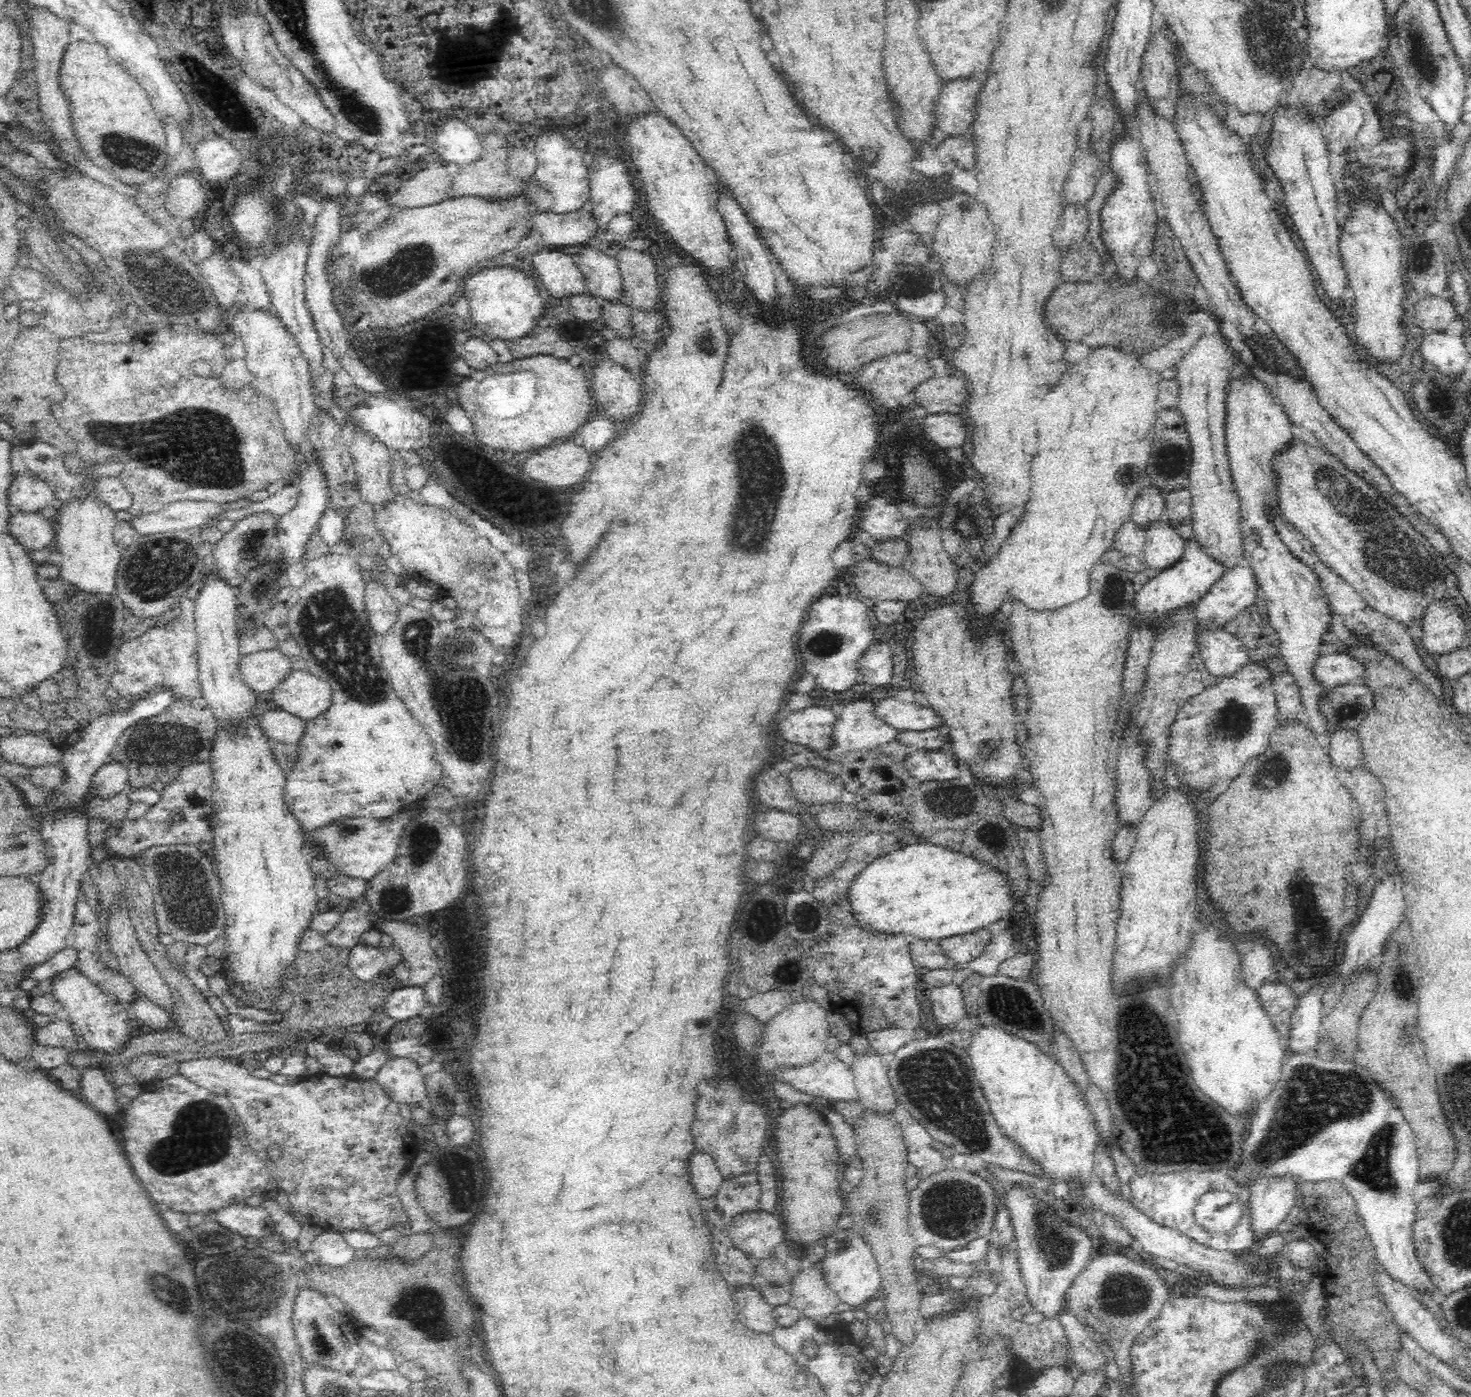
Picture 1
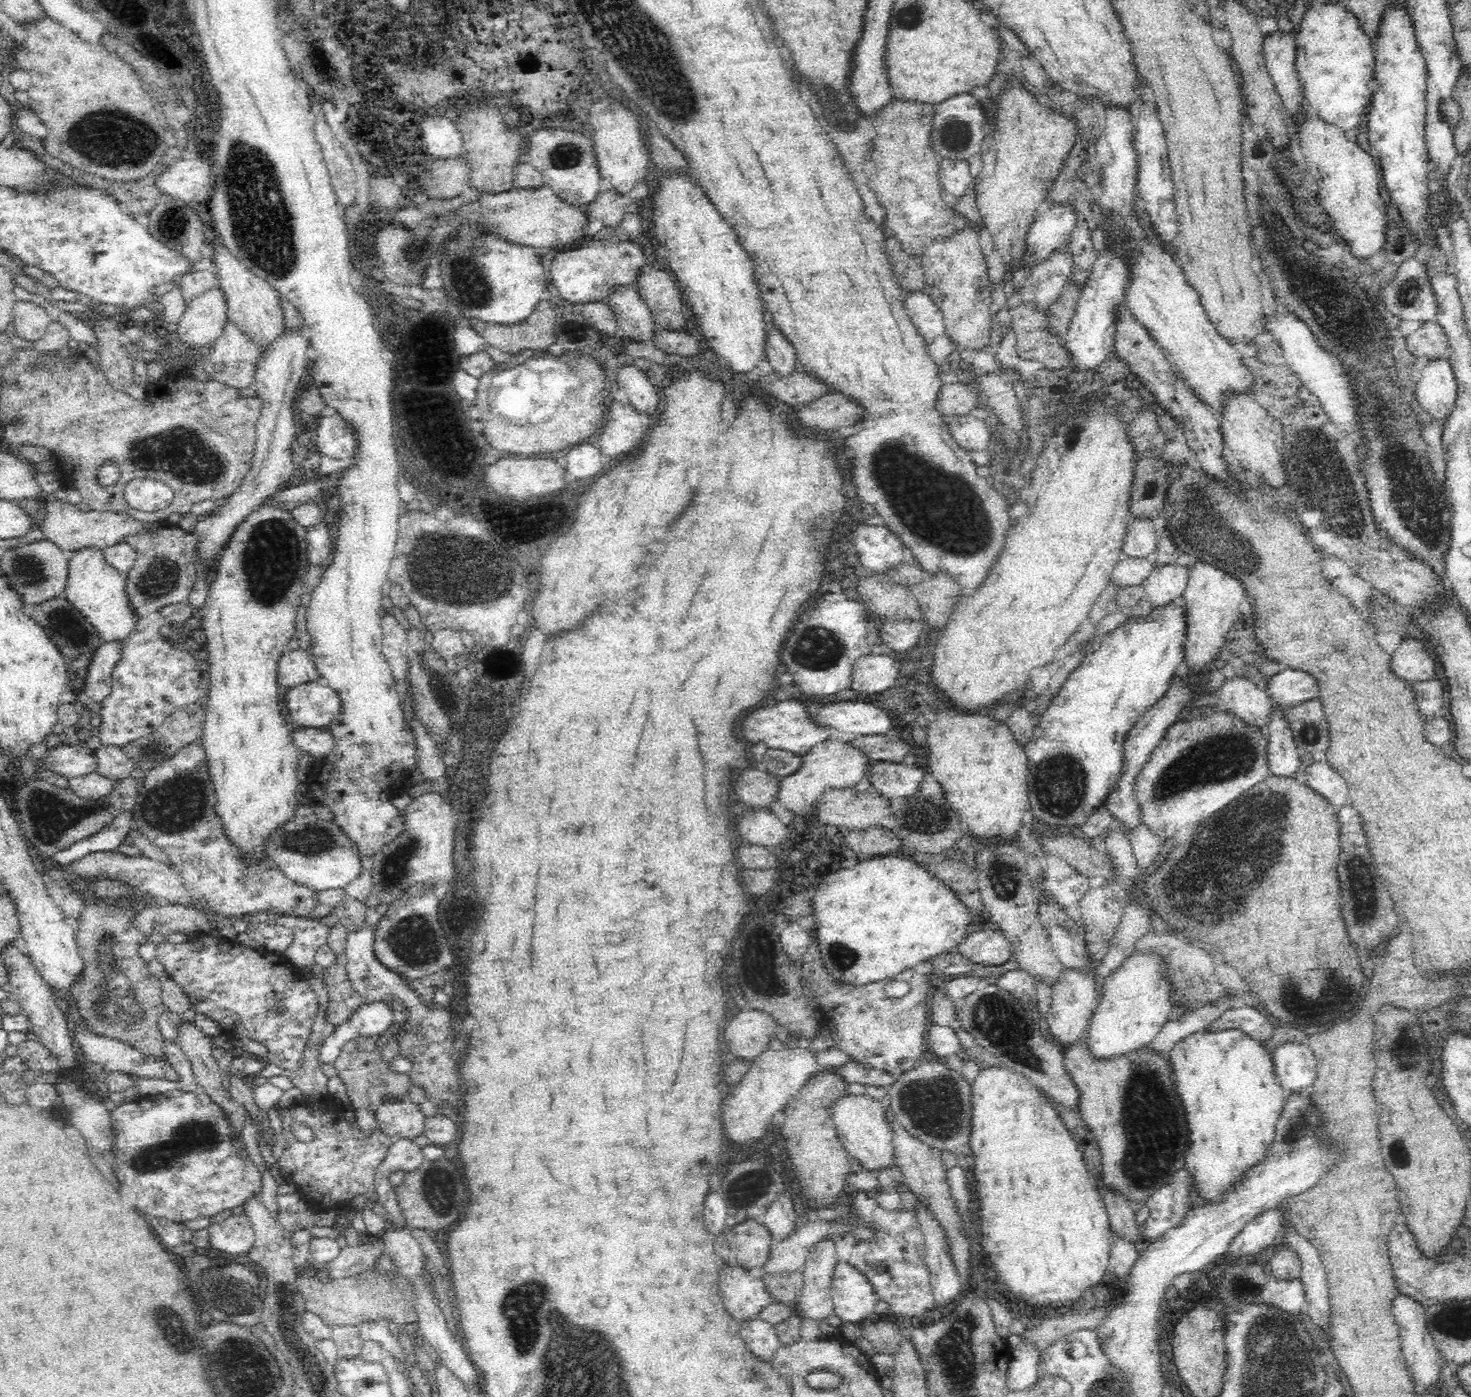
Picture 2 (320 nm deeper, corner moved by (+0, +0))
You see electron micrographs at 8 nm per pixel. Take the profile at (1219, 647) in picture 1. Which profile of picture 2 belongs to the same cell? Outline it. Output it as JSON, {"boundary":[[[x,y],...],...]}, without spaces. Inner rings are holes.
{"boundary":[[[1232,675],[1210,692],[1217,707],[1228,709],[1248,723],[1258,723],[1260,727],[1269,722],[1272,700],[1267,689],[1263,689],[1246,675]]]}

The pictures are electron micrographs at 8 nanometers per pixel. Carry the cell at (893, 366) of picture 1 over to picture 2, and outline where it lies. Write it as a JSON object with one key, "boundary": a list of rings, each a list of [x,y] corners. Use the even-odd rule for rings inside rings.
{"boundary":[[[832,390],[830,393],[801,406],[800,425],[808,429],[836,430],[840,426],[856,424],[864,420],[866,408],[864,404],[852,400],[850,396],[840,391]]]}

